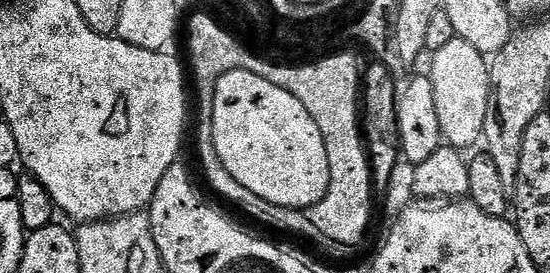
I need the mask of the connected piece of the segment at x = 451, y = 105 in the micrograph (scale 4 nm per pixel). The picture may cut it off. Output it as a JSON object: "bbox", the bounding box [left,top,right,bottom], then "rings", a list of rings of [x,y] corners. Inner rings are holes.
{"bbox":[428,37,490,149],"rings":[[[457,37],[450,40],[434,55],[434,64],[428,68],[428,74],[432,81],[432,93],[436,93],[436,117],[440,117],[440,129],[443,140],[449,146],[459,149],[467,149],[474,142],[483,138],[486,130],[486,118],[490,112],[490,63],[487,56],[482,55],[468,41]]]}

